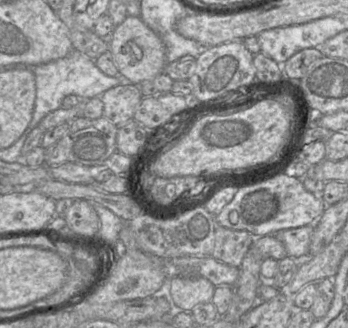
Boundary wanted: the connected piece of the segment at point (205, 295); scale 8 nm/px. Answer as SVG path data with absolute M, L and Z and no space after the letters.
M174 277L169 281L171 311L190 312L199 304L211 302L216 288L202 277Z

